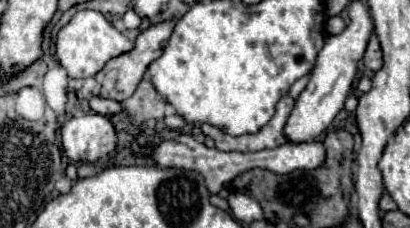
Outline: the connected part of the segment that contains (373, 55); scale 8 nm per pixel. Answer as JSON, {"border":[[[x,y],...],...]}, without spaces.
{"border":[[[373,33],[371,39],[369,39],[369,45],[367,45],[363,63],[365,63],[365,67],[369,67],[369,69],[373,69],[373,71],[381,69],[381,65],[383,65],[383,59],[381,59],[381,47],[379,47],[379,41],[377,41],[377,35],[375,35],[375,33]]]}

